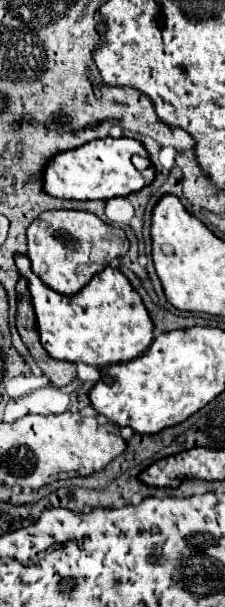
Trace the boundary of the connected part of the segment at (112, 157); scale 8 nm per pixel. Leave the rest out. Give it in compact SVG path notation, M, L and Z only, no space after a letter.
M105 137L105 139L89 141L75 149L61 151L53 155L43 167L43 191L51 197L79 199L79 201L125 197L149 185L155 175L153 167L145 171L137 171L135 165L131 163L133 155L147 157L147 151L137 139L131 139L131 137L119 137L119 139Z

